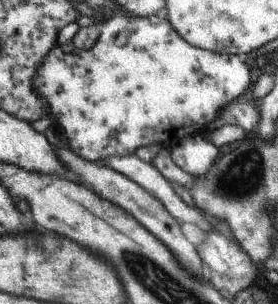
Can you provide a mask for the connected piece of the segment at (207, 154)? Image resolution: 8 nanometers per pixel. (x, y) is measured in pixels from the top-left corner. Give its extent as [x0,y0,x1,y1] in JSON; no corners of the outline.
[170,134,219,177]

